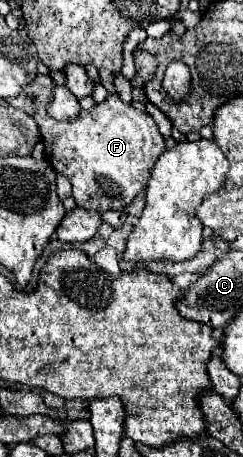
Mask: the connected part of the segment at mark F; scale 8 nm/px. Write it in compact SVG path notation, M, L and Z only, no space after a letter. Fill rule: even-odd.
M110 93L106 101L96 103L92 111L80 111L80 115L72 121L54 121L46 113L46 109L38 111L34 119L40 127L42 143L46 147L46 159L56 173L62 173L70 179L76 205L94 209L98 213L110 209L124 209L128 203L132 203L132 199L146 189L146 183L150 179L150 169L166 149L164 137L160 135L154 119L146 111L138 111L132 105L120 101L118 93Z

